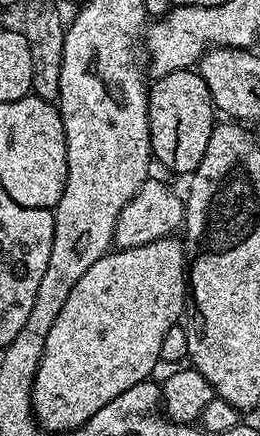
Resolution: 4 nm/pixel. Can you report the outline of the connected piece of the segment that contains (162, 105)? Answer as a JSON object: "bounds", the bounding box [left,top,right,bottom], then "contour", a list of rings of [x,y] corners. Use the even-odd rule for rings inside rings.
{"bounds":[148,69,218,176],"contour":[[[195,69],[170,72],[155,79],[148,86],[148,123],[152,157],[176,174],[191,176],[206,156],[213,126],[217,125],[218,111],[212,104],[210,88]]]}

